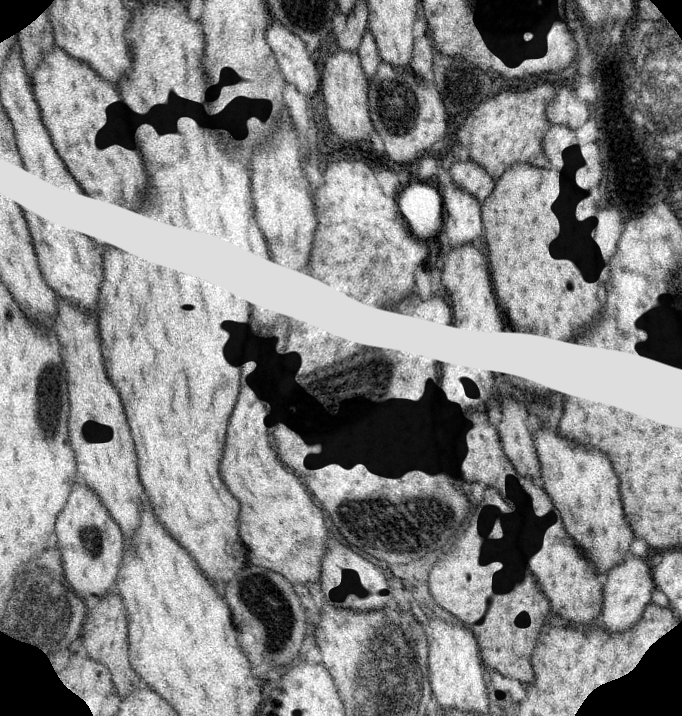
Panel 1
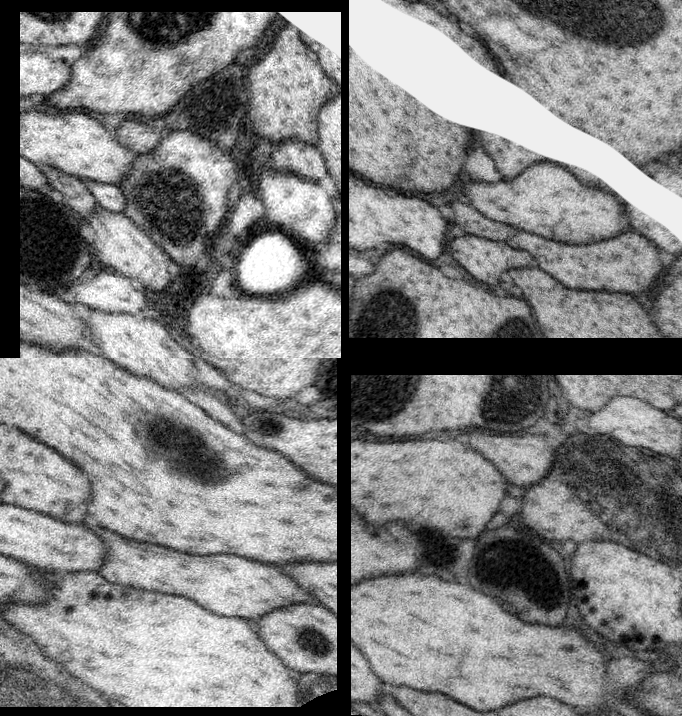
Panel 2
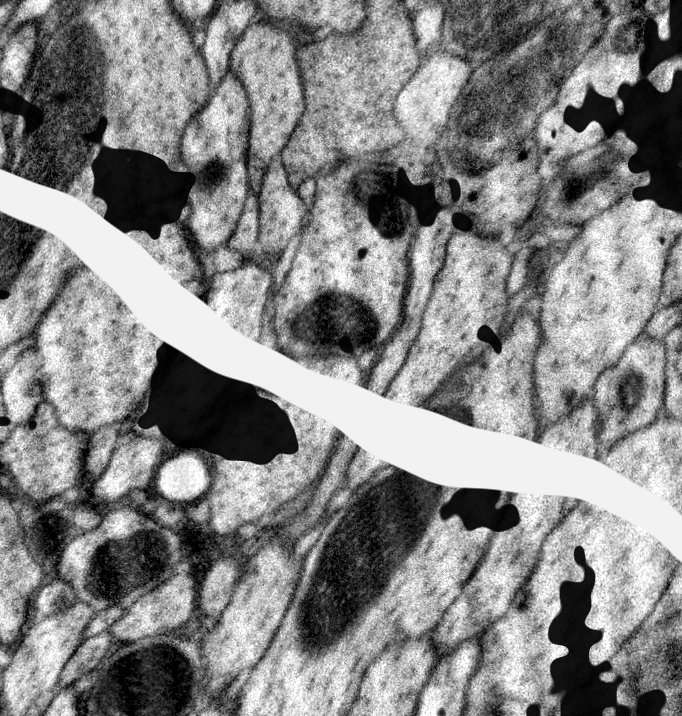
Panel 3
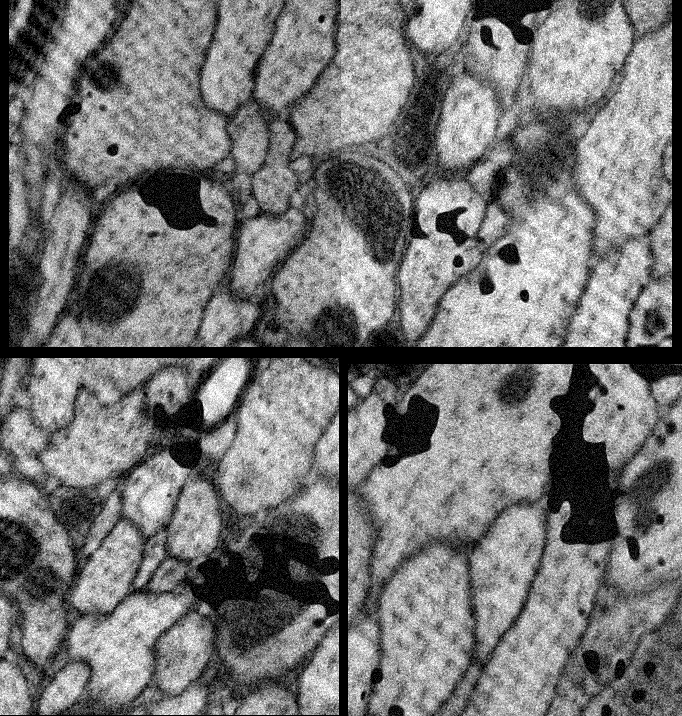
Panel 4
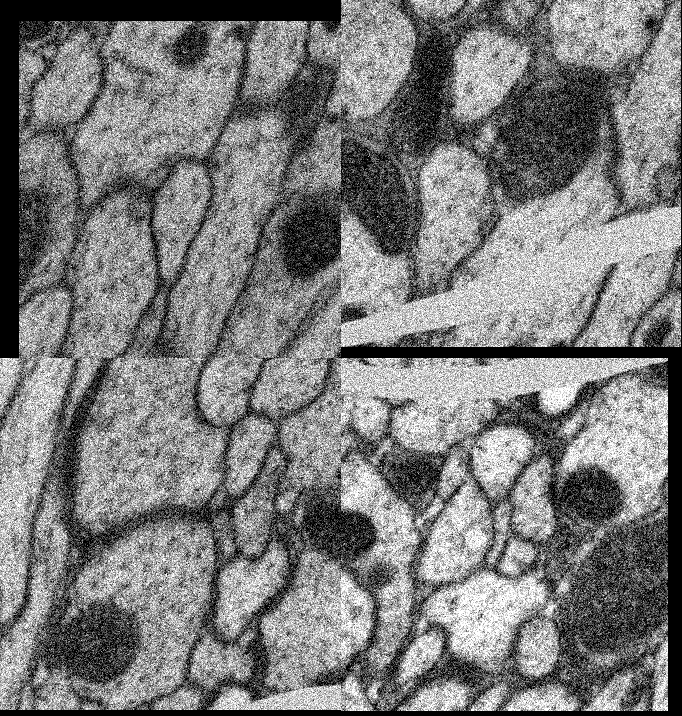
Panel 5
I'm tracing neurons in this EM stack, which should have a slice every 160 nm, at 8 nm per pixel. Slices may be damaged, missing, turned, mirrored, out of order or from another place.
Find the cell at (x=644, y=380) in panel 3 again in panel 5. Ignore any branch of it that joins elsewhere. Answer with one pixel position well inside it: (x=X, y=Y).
(x=336, y=25)

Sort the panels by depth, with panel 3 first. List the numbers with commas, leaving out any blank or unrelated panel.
3, 2, 1, 4, 5

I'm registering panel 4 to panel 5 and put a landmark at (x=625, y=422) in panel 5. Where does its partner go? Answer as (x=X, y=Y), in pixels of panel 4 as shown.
(x=287, y=402)

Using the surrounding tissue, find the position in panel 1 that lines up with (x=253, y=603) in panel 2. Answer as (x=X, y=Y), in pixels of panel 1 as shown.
(x=88, y=449)

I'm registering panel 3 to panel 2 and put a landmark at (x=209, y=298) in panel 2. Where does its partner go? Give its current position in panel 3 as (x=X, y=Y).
(x=214, y=514)

